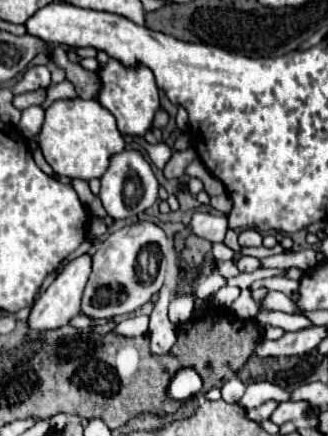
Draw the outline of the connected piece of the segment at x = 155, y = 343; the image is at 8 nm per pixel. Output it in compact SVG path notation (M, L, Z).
M162 288L160 290L160 300L156 304L156 308L150 314L150 350L156 356L166 356L170 352L170 348L176 344L176 326L170 324L168 320L168 290Z

